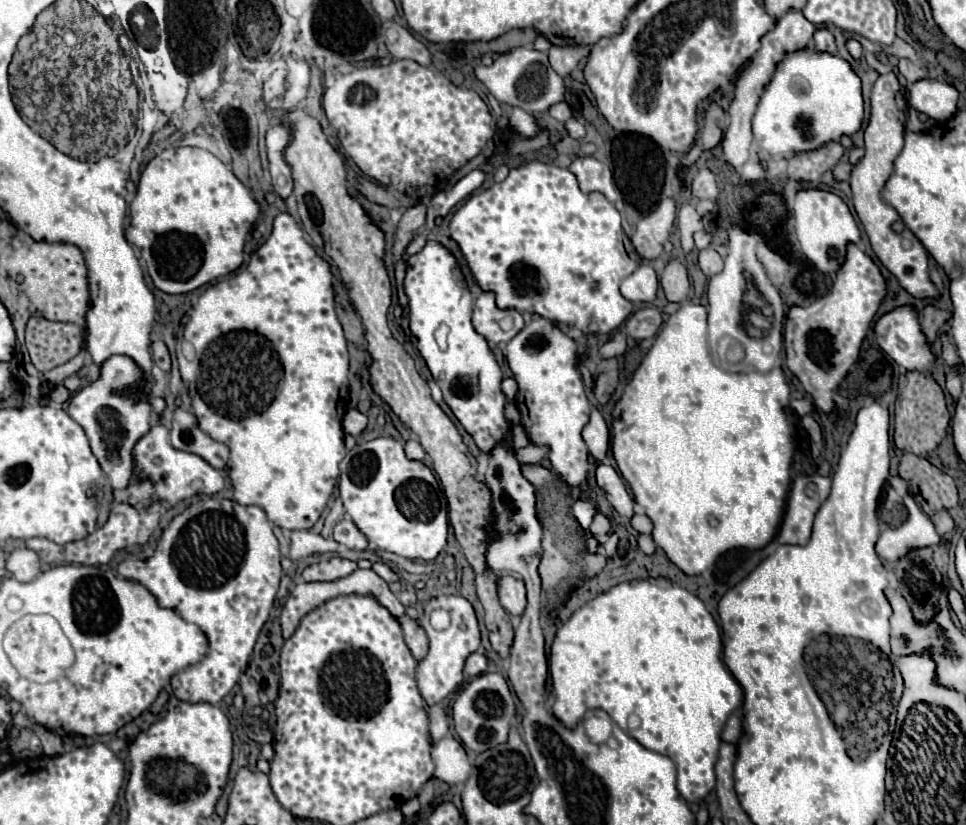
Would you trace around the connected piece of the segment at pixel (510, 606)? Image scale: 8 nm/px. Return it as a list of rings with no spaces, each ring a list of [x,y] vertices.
[[[501,576],[499,578],[499,600],[501,600],[501,606],[511,616],[519,618],[527,606],[523,580],[515,578],[515,576]]]

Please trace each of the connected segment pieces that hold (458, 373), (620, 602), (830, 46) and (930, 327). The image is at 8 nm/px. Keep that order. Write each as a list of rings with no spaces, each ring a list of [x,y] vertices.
[[[427,240],[421,252],[415,256],[409,256],[405,260],[407,270],[405,270],[405,294],[409,298],[409,330],[417,338],[417,350],[423,356],[427,368],[431,370],[433,380],[443,392],[443,402],[451,408],[455,418],[461,422],[467,434],[475,440],[477,448],[489,456],[491,448],[503,446],[503,448],[513,448],[511,444],[511,426],[505,418],[505,404],[507,396],[501,390],[503,382],[503,372],[487,344],[487,340],[473,328],[471,324],[471,314],[473,314],[473,296],[467,288],[467,282],[463,280],[461,266],[457,264],[457,258],[439,242]]]
[[[667,578],[631,580],[631,582],[617,584],[609,592],[593,598],[583,608],[579,608],[569,618],[569,622],[565,622],[557,630],[557,636],[555,636],[553,646],[551,646],[549,672],[551,672],[551,678],[553,678],[553,690],[555,690],[553,714],[563,722],[563,726],[573,728],[589,708],[607,710],[607,714],[619,724],[619,728],[623,728],[623,732],[627,732],[627,736],[635,738],[639,744],[643,744],[643,748],[653,750],[657,754],[665,754],[675,762],[675,766],[677,766],[677,790],[681,792],[681,796],[687,802],[701,800],[703,796],[707,796],[711,792],[711,788],[715,786],[715,770],[713,768],[715,768],[717,752],[719,752],[719,744],[721,744],[721,730],[723,730],[729,714],[741,704],[743,690],[741,690],[739,682],[731,676],[731,672],[725,668],[725,664],[721,660],[721,634],[719,634],[717,622],[713,620],[713,616],[709,614],[709,610],[705,608],[705,604],[697,596],[693,596],[691,592],[687,592],[685,588],[681,588],[679,584],[675,584],[675,582],[671,582]]]
[[[819,28],[817,32],[815,32],[815,36],[813,36],[813,48],[815,48],[815,52],[837,52],[837,48],[835,48],[835,38],[833,38],[833,34],[829,32],[829,30],[825,30],[825,28]]]
[[[927,304],[923,308],[923,320],[921,320],[921,326],[923,326],[923,332],[925,336],[929,338],[929,342],[933,342],[937,338],[937,332],[939,328],[949,320],[949,312],[947,310],[941,310],[933,304]]]

